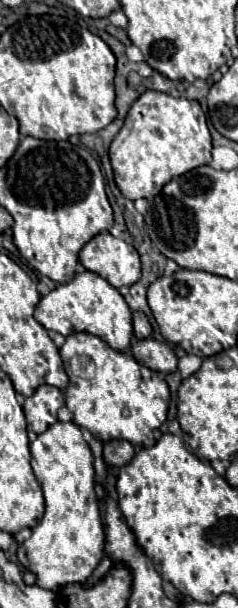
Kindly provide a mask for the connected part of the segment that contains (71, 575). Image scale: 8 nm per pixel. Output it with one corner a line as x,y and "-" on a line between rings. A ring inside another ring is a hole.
57,421
47,431
35,437
31,441
31,467
41,483
43,497
45,497
45,515
33,527
33,533
29,539
25,539
17,549
19,563
37,575
37,585
49,591
59,591
59,587
67,583
85,583
93,569
103,559
103,545
105,545
105,531
101,525
99,515
99,503
95,497
95,469
93,469
93,453
83,439
81,429
75,423
61,423

